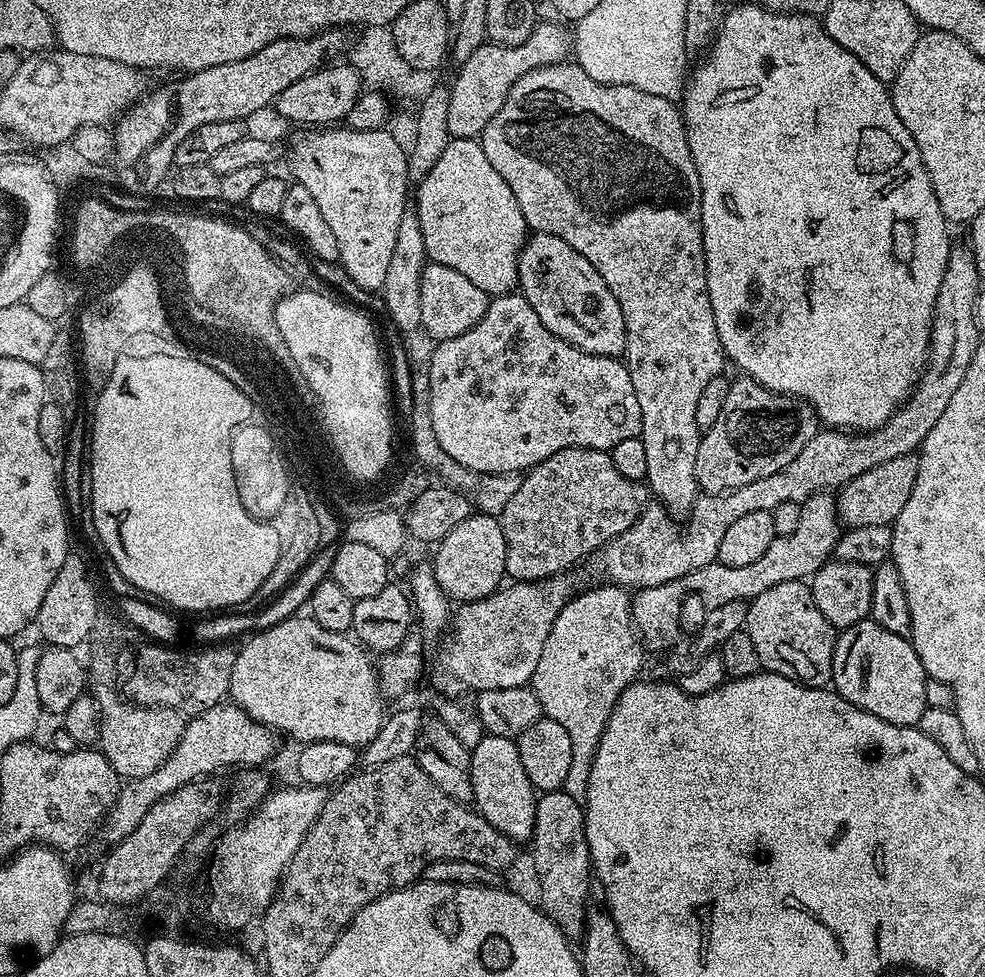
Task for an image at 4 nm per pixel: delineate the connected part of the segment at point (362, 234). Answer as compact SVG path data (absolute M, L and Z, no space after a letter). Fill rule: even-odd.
M328 126L323 130L301 132L304 133L293 142L292 149L288 152L288 160L292 163L291 179L306 186L306 190L310 190L310 195L314 197L314 202L318 202L322 218L326 218L334 238L338 238L338 263L344 267L346 274L350 274L358 286L379 293L386 282L386 269L390 266L398 222L406 211L404 202L410 198L408 156L384 128L354 130L347 126Z

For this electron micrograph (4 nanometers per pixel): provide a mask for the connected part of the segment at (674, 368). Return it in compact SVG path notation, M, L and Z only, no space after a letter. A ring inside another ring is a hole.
M575 62L551 64L541 68L531 68L514 82L514 86L510 86L501 109L494 114L494 118L490 118L490 122L486 122L478 139L490 166L494 166L494 170L502 174L506 186L510 186L529 229L532 232L554 234L554 238L562 238L562 242L574 246L574 250L578 250L578 254L582 254L582 258L586 258L586 262L590 262L590 266L594 266L594 270L602 274L602 282L610 286L610 294L618 298L618 306L622 306L622 314L626 322L623 359L628 365L630 382L634 382L634 394L638 394L638 406L642 410L639 438L646 446L646 470L648 471L646 484L651 495L667 510L669 516L687 517L698 495L694 466L698 458L702 430L694 422L694 413L696 413L698 397L702 395L702 389L710 383L710 378L720 375L726 357L718 338L714 310L710 306L706 286L700 179L698 170L694 166L694 158L690 154L688 131L684 129L681 109L671 100L658 98L658 94L646 94L646 90L634 90L634 86L614 86L594 82L594 78L590 78L590 74L586 74L586 70L582 70Z

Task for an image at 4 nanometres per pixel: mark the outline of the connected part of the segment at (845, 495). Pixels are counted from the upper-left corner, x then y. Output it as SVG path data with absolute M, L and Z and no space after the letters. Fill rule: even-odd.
M915 455L902 458L890 458L890 462L882 462L882 466L874 466L874 470L866 470L866 474L858 474L836 496L836 513L840 516L841 525L848 528L860 526L882 526L891 524L902 514L902 506L910 498L910 490L914 490L914 482L918 478L919 459Z

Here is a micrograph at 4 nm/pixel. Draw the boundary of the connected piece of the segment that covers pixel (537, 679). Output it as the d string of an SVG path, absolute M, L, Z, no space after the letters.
M612 590L616 592L588 592L585 596L581 594L573 595L572 599L568 601L566 606L562 606L562 610L552 623L552 629L548 632L546 642L540 651L538 658L538 666L532 675L531 689L536 692L538 702L540 703L542 713L547 719L558 722L558 726L566 729L566 734L570 734L570 770L566 774L566 782L563 786L563 791L570 794L570 798L583 801L586 790L588 789L588 782L590 780L590 766L594 762L594 754L598 750L598 742L602 738L602 730L608 721L608 714L612 711L614 705L622 690L626 690L633 682L641 675L640 667L644 664L644 656L646 657L645 649L642 647L637 633L634 631L634 625L630 619L630 596L624 590Z

